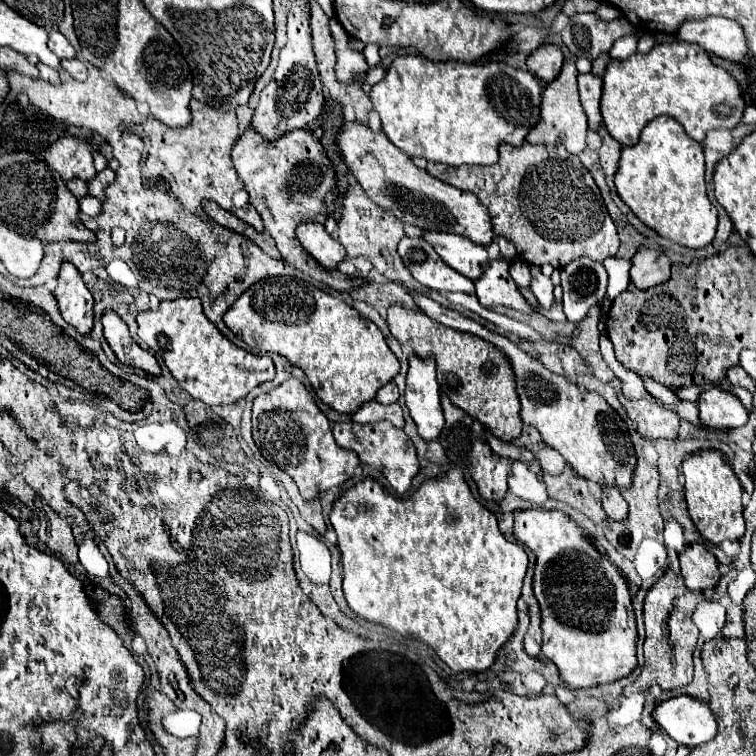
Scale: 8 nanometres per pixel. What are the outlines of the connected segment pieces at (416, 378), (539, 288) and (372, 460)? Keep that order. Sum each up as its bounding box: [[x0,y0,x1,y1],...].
[[405,357,445,441],[529,273,553,309],[333,421,421,495]]

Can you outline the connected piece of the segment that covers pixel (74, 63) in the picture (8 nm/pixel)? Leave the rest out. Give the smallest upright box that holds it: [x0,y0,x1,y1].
[61,59,87,81]

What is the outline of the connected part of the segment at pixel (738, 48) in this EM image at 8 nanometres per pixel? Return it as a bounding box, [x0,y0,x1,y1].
[677,17,749,61]

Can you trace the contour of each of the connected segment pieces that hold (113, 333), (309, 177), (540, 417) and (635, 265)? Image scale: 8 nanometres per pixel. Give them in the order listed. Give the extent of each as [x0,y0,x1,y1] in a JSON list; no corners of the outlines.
[[101,311,161,377],[231,129,359,293],[409,291,635,487],[629,247,671,289]]

